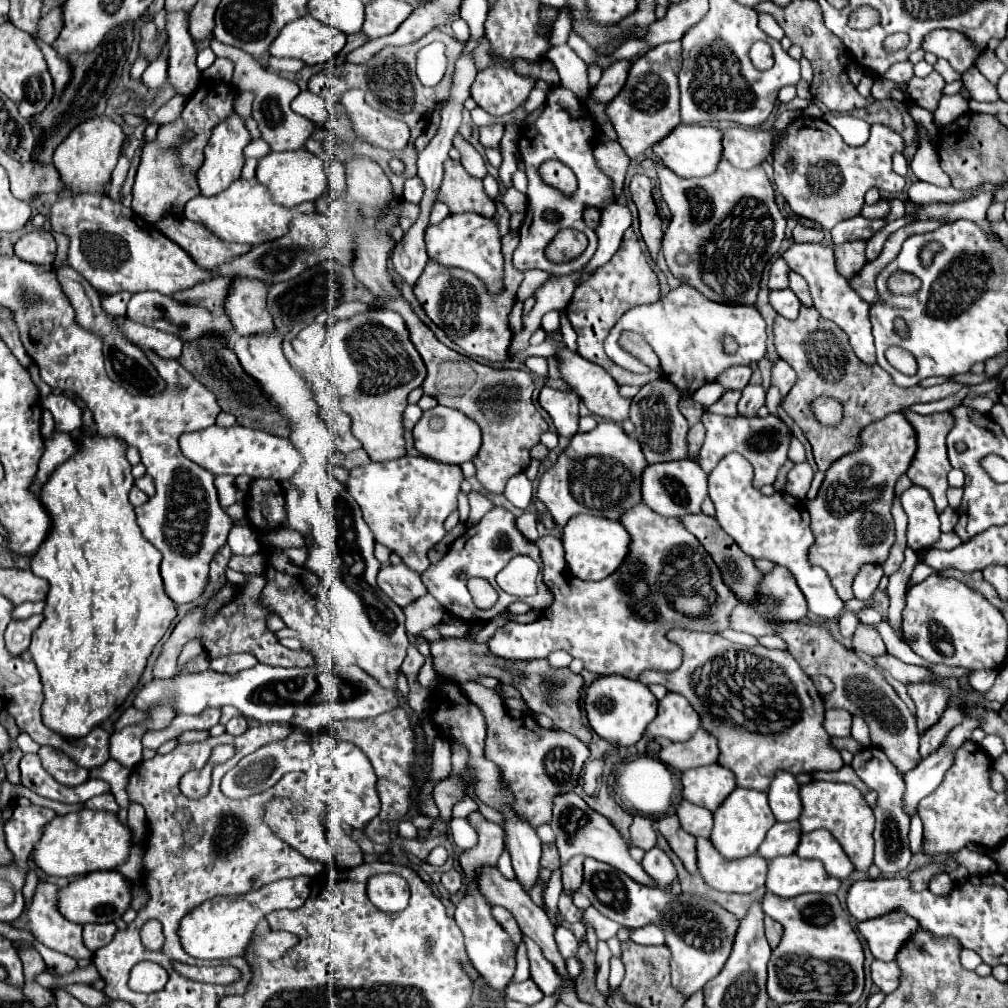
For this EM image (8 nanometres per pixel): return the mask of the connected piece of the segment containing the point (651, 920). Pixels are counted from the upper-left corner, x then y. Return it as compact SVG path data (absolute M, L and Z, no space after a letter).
M584 859L584 883L580 893L584 893L600 913L620 925L632 929L646 925L662 927L666 933L666 947L672 951L672 985L686 997L700 991L714 975L718 975L732 951L738 919L706 897L674 897L662 889L644 887L622 871L596 859Z

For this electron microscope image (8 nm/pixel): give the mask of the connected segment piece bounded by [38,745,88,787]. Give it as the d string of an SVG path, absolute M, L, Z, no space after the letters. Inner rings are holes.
M48 745L40 747L38 757L42 761L42 767L62 785L80 785L88 779L88 771L84 767L78 767L66 753L52 749Z

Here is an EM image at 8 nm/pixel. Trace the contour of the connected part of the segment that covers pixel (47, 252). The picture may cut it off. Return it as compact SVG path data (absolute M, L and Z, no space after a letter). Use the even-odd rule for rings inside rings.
M34 229L16 241L14 255L18 255L20 259L28 263L52 265L56 257L56 241L50 231Z

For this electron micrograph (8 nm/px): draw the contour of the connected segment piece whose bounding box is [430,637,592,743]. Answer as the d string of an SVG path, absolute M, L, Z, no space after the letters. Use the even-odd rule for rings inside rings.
M444 637L442 641L430 643L430 653L434 655L434 669L440 675L446 675L456 683L472 681L478 675L492 675L502 683L514 685L522 693L522 699L506 700L507 709L518 710L523 714L525 711L531 713L530 709L534 713L544 713L552 717L556 723L560 723L568 733L576 735L578 739L586 743L592 739L592 727L586 723L586 719L582 719L582 709L580 709L580 697L582 697L580 691L584 687L584 677L572 673L568 667L554 669L546 659L506 660L494 655L486 647L486 643L474 643L470 639L454 639L454 637Z

